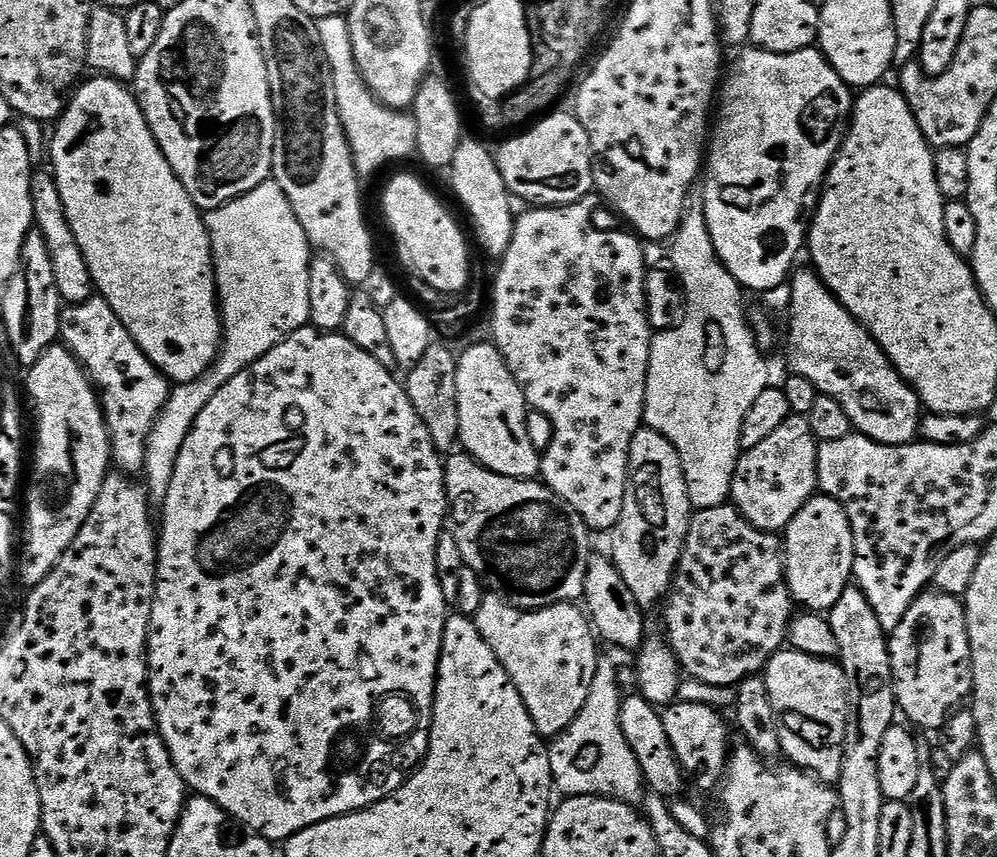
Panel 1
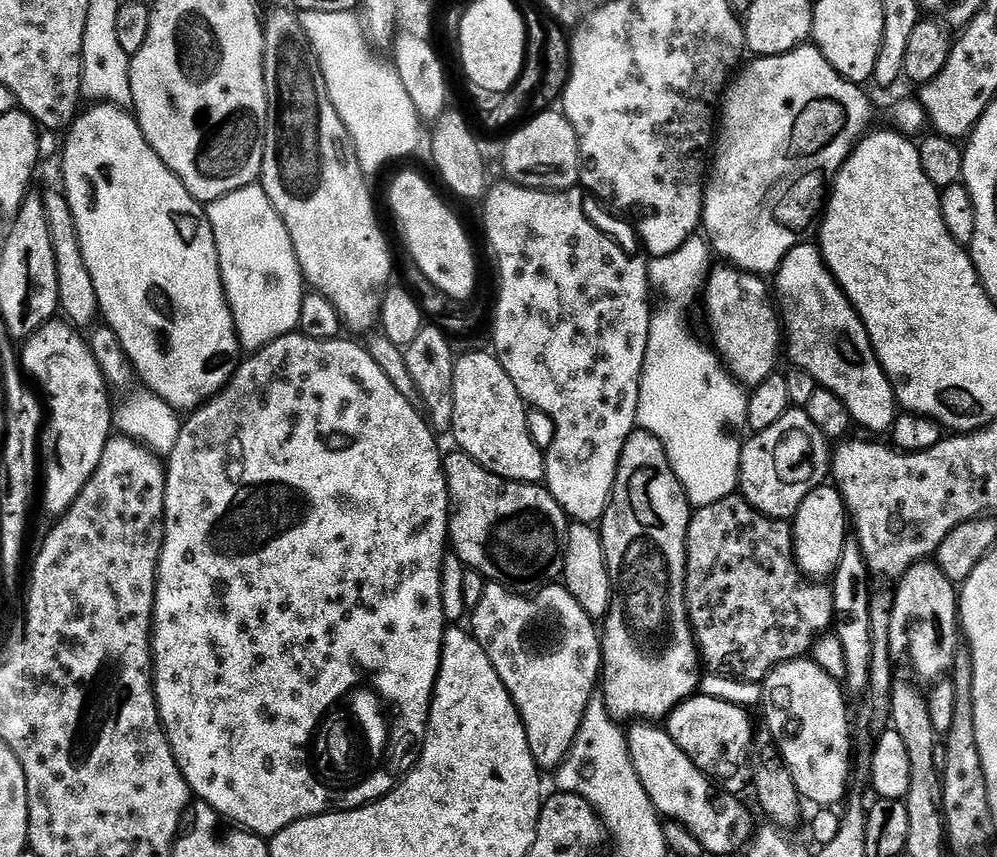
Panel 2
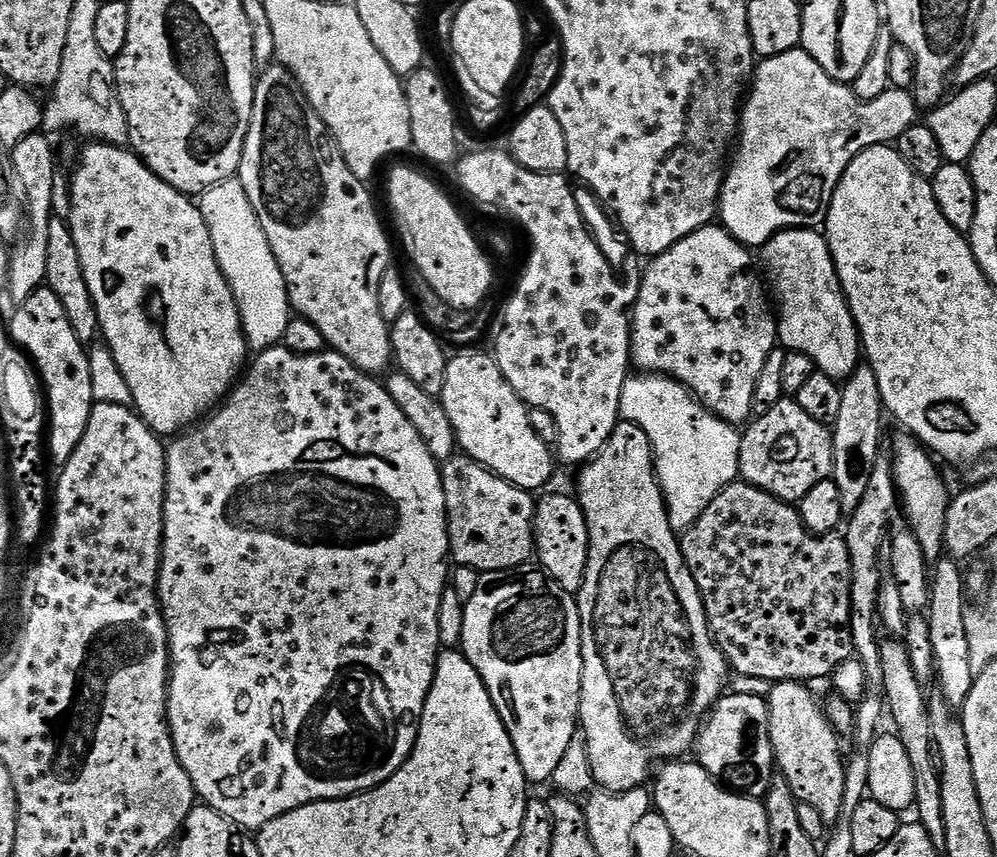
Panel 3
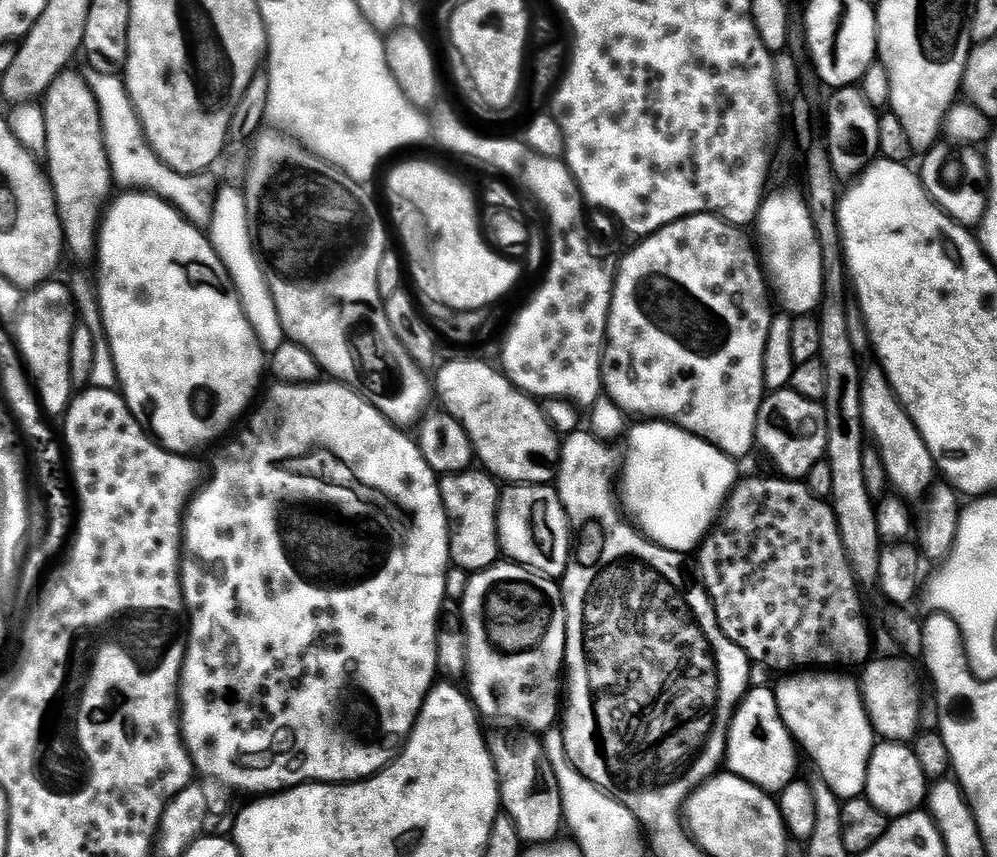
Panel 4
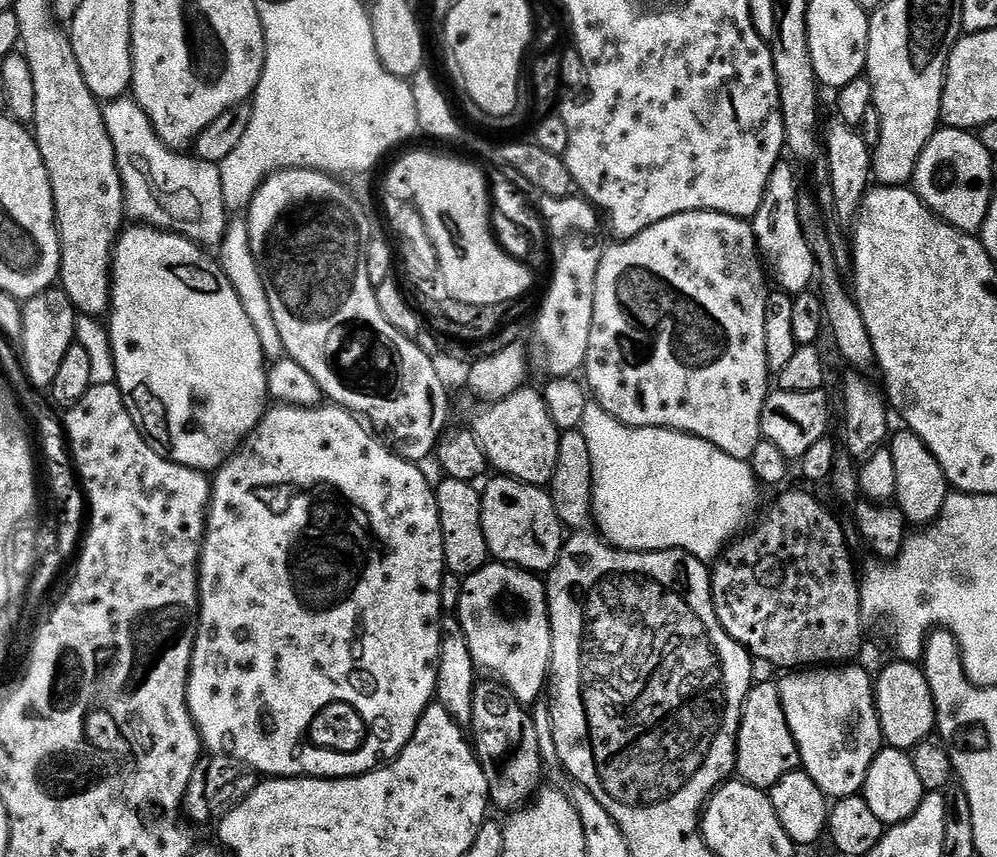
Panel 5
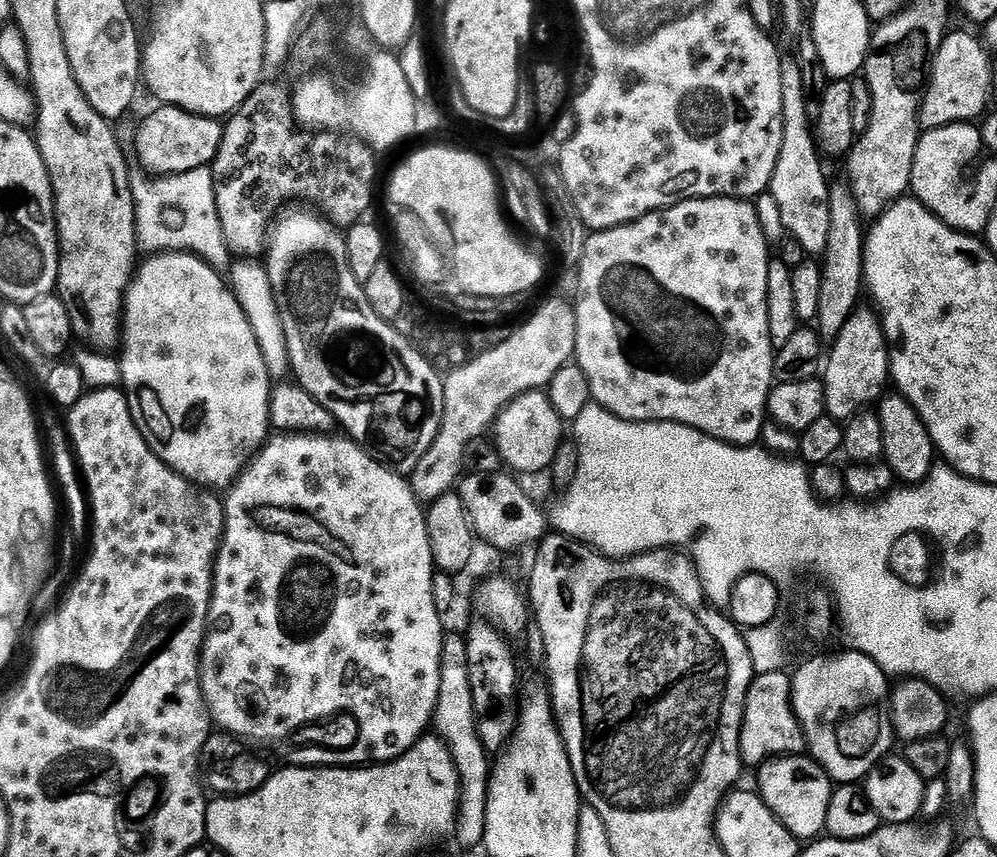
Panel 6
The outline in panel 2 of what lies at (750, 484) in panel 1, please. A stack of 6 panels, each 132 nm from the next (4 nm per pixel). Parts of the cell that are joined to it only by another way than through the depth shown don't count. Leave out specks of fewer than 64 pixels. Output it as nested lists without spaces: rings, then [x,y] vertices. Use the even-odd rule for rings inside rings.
[[[789,407],[788,412],[782,414],[778,422],[774,422],[774,426],[749,435],[743,441],[739,491],[762,515],[791,521],[802,506],[806,494],[821,487],[829,479],[832,458],[830,442],[822,430],[810,422],[807,411]]]

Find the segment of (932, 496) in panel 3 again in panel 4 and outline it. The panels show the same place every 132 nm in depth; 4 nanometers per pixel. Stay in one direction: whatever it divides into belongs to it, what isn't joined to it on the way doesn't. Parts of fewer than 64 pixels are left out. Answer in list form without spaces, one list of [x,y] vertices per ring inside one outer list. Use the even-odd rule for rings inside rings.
[[[873,366],[863,373],[861,382],[861,418],[864,431],[876,443],[880,451],[880,460],[884,463],[884,472],[888,480],[897,488],[899,495],[905,501],[911,502],[919,496],[927,497],[934,482],[932,479],[938,476],[936,461],[932,459],[930,450],[922,438],[922,434],[914,426],[910,414],[900,405],[900,399],[890,386],[883,368]]]

